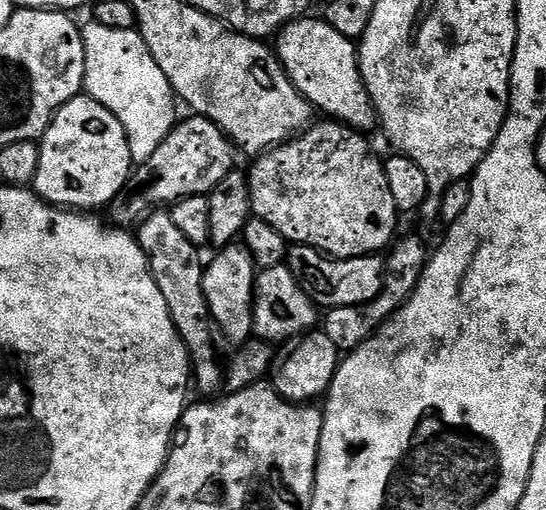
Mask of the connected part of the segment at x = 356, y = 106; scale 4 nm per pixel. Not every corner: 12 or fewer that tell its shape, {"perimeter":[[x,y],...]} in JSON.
{"perimeter":[[322,17],[279,31],[275,56],[320,115],[379,126],[356,43]]}

